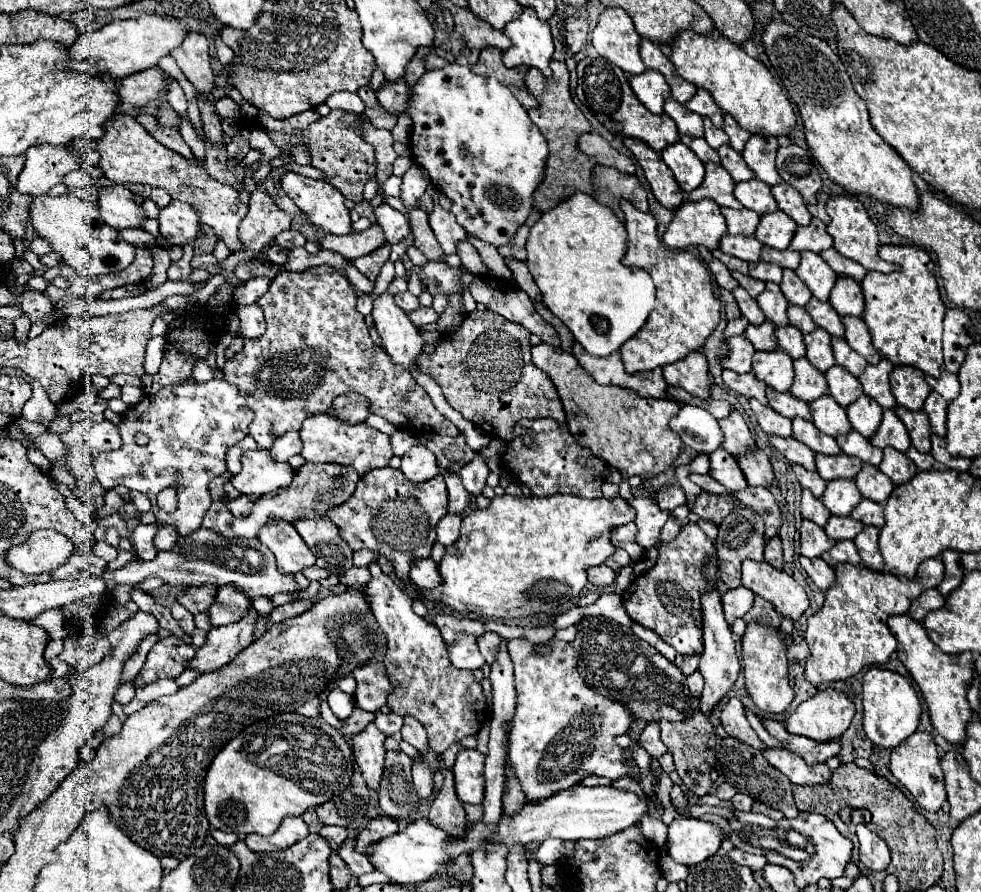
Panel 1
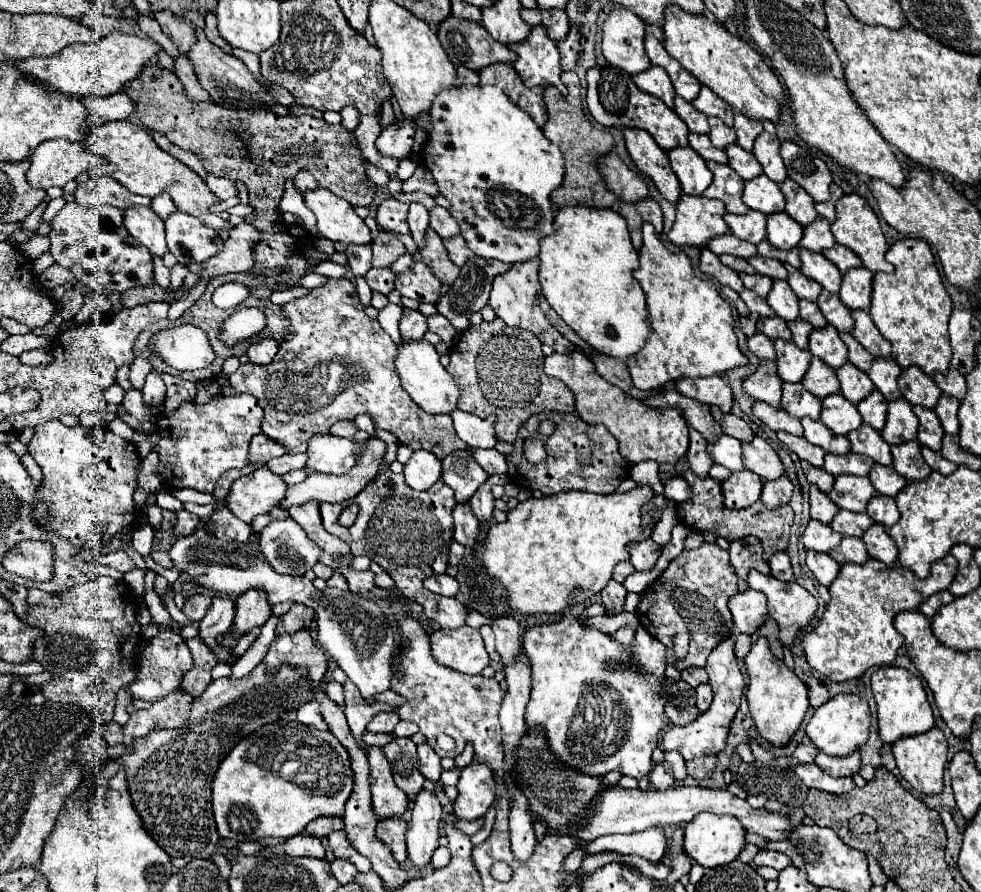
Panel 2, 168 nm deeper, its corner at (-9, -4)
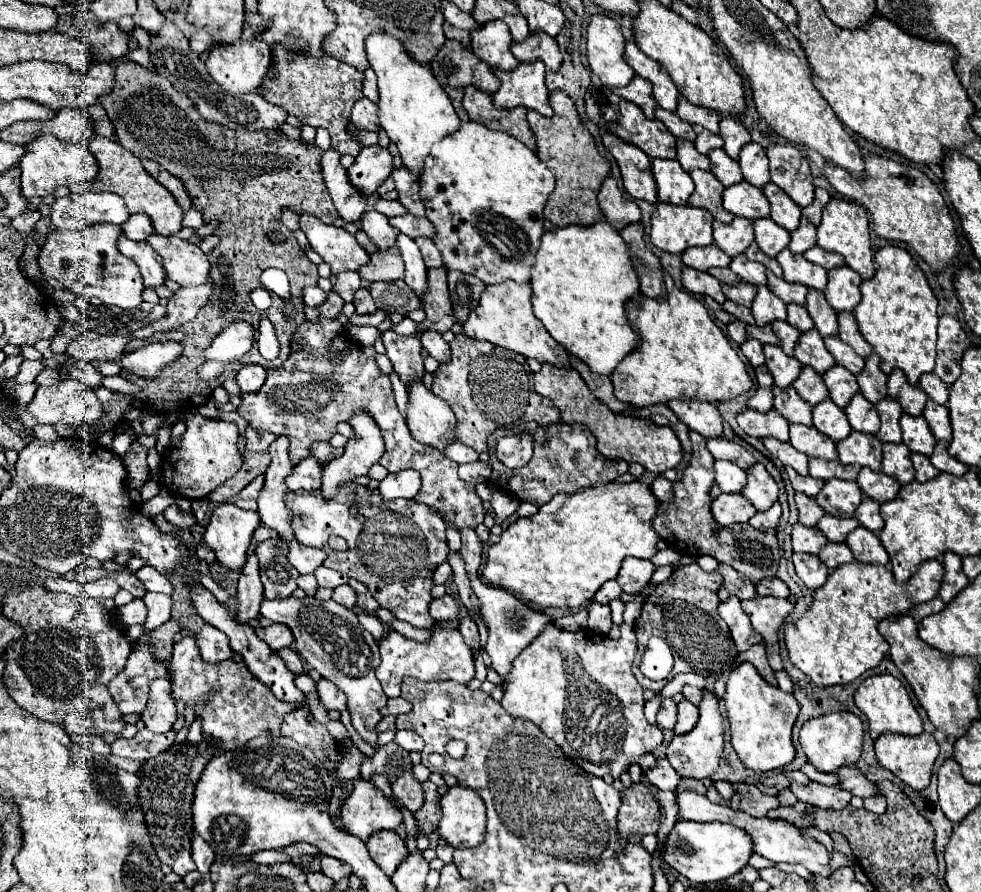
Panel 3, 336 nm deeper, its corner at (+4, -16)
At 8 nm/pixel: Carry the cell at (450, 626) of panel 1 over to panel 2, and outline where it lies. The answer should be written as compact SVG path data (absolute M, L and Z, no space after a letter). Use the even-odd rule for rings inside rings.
M381 470L377 474L375 482L371 482L359 496L355 496L353 502L359 506L359 514L357 514L355 524L351 528L343 528L339 524L339 512L343 512L351 502L341 502L341 504L321 502L319 504L319 510L321 510L321 520L323 520L325 530L331 532L331 534L335 534L337 538L345 540L349 544L353 556L367 556L373 562L377 562L395 580L397 590L407 600L421 604L423 610L425 610L425 614L431 620L437 620L441 624L441 628L457 628L457 626L463 626L465 624L465 616L467 616L465 606L459 600L455 600L455 598L437 596L437 594L425 590L425 586L423 586L423 580L427 576L443 574L445 568L447 568L447 564L449 564L447 562L449 560L449 544L453 540L453 516L451 516L451 512L457 506L457 502L453 500L453 490L443 480L439 480L429 490L417 492L417 490L413 490L413 488L407 486L407 482L403 480L401 474L393 474L391 470ZM389 480L395 484L393 488L387 486Z

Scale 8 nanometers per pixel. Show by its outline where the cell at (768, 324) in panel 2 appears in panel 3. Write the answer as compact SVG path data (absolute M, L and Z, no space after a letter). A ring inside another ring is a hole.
M746 326L746 338L756 338L762 344L780 344L770 326Z

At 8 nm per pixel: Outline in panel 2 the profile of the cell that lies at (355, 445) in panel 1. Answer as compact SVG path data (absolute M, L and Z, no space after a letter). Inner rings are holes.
M313 436L307 448L307 468L325 474L345 474L361 456L363 442L351 442L337 436Z

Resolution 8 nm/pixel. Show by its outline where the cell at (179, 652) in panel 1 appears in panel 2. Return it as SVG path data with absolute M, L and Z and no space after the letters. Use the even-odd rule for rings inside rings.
M159 628L159 634L147 640L141 654L137 678L127 686L127 690L133 694L133 700L149 700L149 702L161 700L177 690L177 684L181 684L183 674L191 670L191 666L193 666L193 658L185 640L179 634L175 634L171 628L167 630Z

